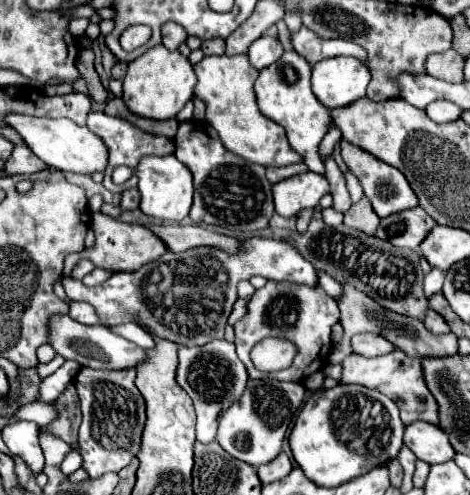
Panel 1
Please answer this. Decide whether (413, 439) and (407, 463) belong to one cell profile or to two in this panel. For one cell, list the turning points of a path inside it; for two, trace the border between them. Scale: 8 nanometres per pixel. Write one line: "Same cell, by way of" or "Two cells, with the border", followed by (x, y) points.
Two cells, with the border (403, 446), (408, 447), (408, 449), (410, 449), (410, 451), (414, 453), (417, 459)

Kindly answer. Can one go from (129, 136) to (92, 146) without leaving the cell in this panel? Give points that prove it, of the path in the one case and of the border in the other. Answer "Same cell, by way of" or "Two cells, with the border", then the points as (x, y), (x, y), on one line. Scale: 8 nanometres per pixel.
Two cells, with the border (85, 124), (90, 131), (101, 137), (101, 140), (104, 140), (108, 148), (108, 166), (103, 172)

